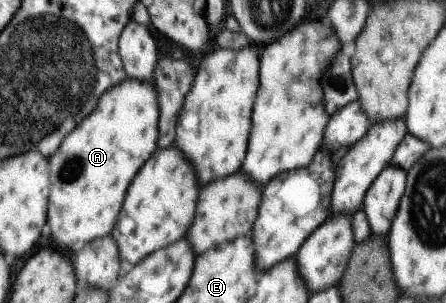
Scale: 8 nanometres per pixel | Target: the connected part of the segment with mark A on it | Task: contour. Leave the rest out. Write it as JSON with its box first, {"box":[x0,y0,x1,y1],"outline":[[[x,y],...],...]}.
{"box":[49,78,162,256],"outline":[[[128,78],[123,84],[110,88],[99,100],[98,107],[67,136],[63,148],[50,157],[51,176],[51,208],[49,219],[49,236],[55,242],[74,256],[87,244],[109,236],[115,230],[119,220],[119,212],[126,202],[127,193],[131,183],[145,166],[145,162],[158,150],[161,138],[160,120],[162,119],[161,106],[159,105],[159,88],[155,80],[137,80]]]}

